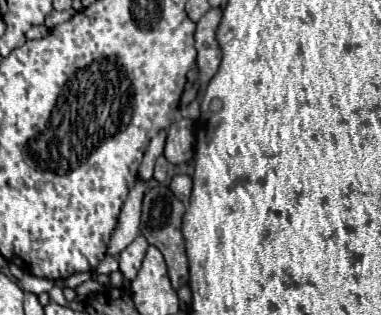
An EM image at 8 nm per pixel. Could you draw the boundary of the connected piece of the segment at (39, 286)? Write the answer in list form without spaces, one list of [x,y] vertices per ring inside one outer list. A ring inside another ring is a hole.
[[[24,274],[22,276],[22,280],[20,280],[20,284],[22,284],[22,290],[24,292],[48,292],[52,286],[54,286],[54,282],[52,280],[48,280],[48,278],[38,278],[38,276],[34,276],[34,274]]]

